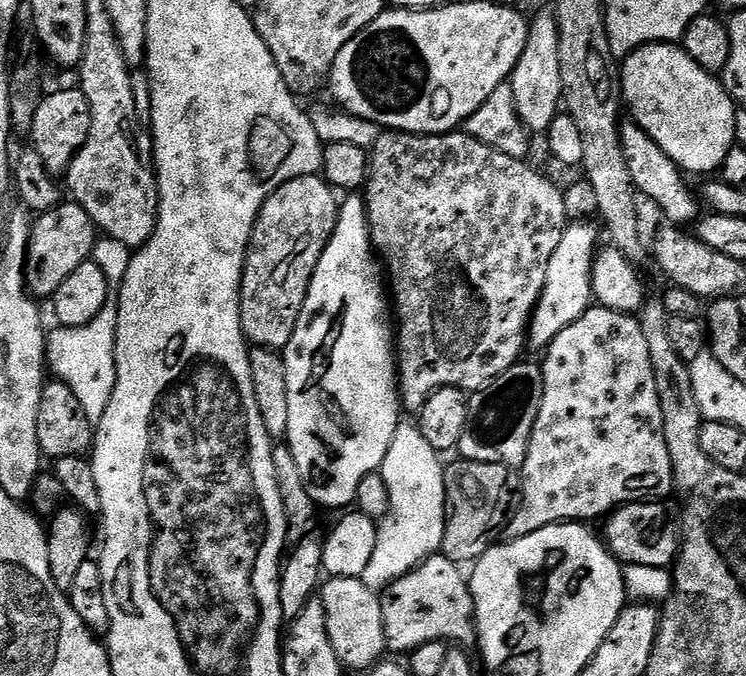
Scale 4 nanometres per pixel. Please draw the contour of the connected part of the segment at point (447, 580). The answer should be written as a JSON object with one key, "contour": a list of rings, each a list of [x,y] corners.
{"contour":[[[437,554],[388,585],[382,600],[382,614],[391,651],[411,654],[426,642],[464,642],[460,640],[471,636],[473,639],[476,607],[472,601],[472,585],[464,571],[449,556]]]}

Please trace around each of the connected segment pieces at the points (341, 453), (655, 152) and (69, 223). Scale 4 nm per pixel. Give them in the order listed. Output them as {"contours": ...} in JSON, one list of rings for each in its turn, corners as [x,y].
{"contours":[[[[360,194],[345,195],[340,206],[340,217],[336,223],[334,234],[314,270],[314,278],[308,291],[308,298],[304,303],[304,309],[298,318],[298,326],[290,338],[288,347],[283,349],[282,352],[284,365],[287,368],[287,386],[290,390],[290,426],[288,427],[286,443],[292,447],[293,452],[296,454],[297,458],[295,457],[295,459],[298,461],[299,467],[306,470],[308,489],[321,509],[344,507],[344,509],[347,509],[355,501],[362,478],[366,478],[366,474],[371,472],[379,472],[380,467],[384,465],[384,459],[390,450],[390,442],[394,442],[396,427],[402,423],[400,385],[398,383],[398,348],[394,343],[393,321],[392,324],[388,321],[390,300],[389,297],[388,300],[384,297],[386,280],[382,272],[382,277],[380,277],[380,272],[376,269],[375,259],[377,260],[372,247],[372,225],[368,222],[368,206],[365,197]]],[[[628,122],[621,127],[620,141],[624,147],[624,153],[630,166],[630,176],[634,182],[637,193],[641,197],[649,196],[658,207],[664,211],[665,221],[676,226],[687,225],[687,220],[695,221],[696,216],[696,196],[688,189],[685,173],[680,165],[675,164],[671,158],[642,130],[635,122]]],[[[61,202],[49,212],[39,213],[35,219],[28,247],[26,279],[33,297],[51,298],[56,295],[58,286],[62,286],[62,282],[66,282],[66,278],[78,270],[78,266],[92,260],[98,229],[90,214],[86,214],[83,206],[75,202]]]]}

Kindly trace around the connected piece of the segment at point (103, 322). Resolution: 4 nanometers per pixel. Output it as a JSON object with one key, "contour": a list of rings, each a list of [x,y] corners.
{"contour":[[[110,302],[107,304],[101,312],[98,314],[98,318],[94,318],[89,324],[83,324],[77,328],[66,328],[63,326],[57,327],[57,332],[54,331],[49,335],[48,338],[48,359],[47,363],[50,365],[51,371],[52,368],[56,371],[55,375],[59,379],[63,380],[64,383],[68,384],[74,390],[74,394],[82,402],[82,406],[87,410],[88,416],[92,419],[93,422],[99,422],[106,414],[106,406],[112,400],[112,395],[116,389],[116,327],[118,326],[118,314],[116,313],[117,305]]]}

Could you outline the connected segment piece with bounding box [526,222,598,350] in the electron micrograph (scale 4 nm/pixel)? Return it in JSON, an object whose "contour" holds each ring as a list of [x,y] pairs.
{"contour":[[[572,222],[562,234],[562,242],[558,242],[558,250],[554,250],[554,258],[550,258],[550,266],[546,270],[546,286],[542,290],[540,300],[532,312],[532,322],[528,326],[527,343],[539,350],[548,345],[566,330],[593,303],[592,267],[596,261],[598,243],[596,244],[596,228],[592,222]]]}

